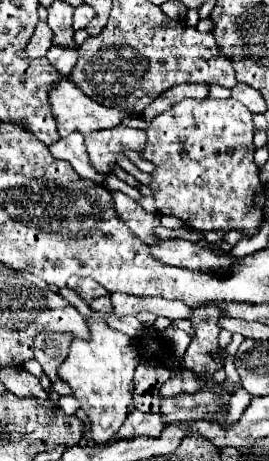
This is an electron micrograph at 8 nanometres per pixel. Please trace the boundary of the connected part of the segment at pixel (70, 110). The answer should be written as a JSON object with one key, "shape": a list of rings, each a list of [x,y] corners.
{"shape":[[[71,80],[57,82],[51,90],[49,100],[61,138],[69,136],[71,132],[91,134],[97,130],[115,128],[125,118],[141,116],[141,114],[127,114],[127,110],[107,108],[93,102]]]}

